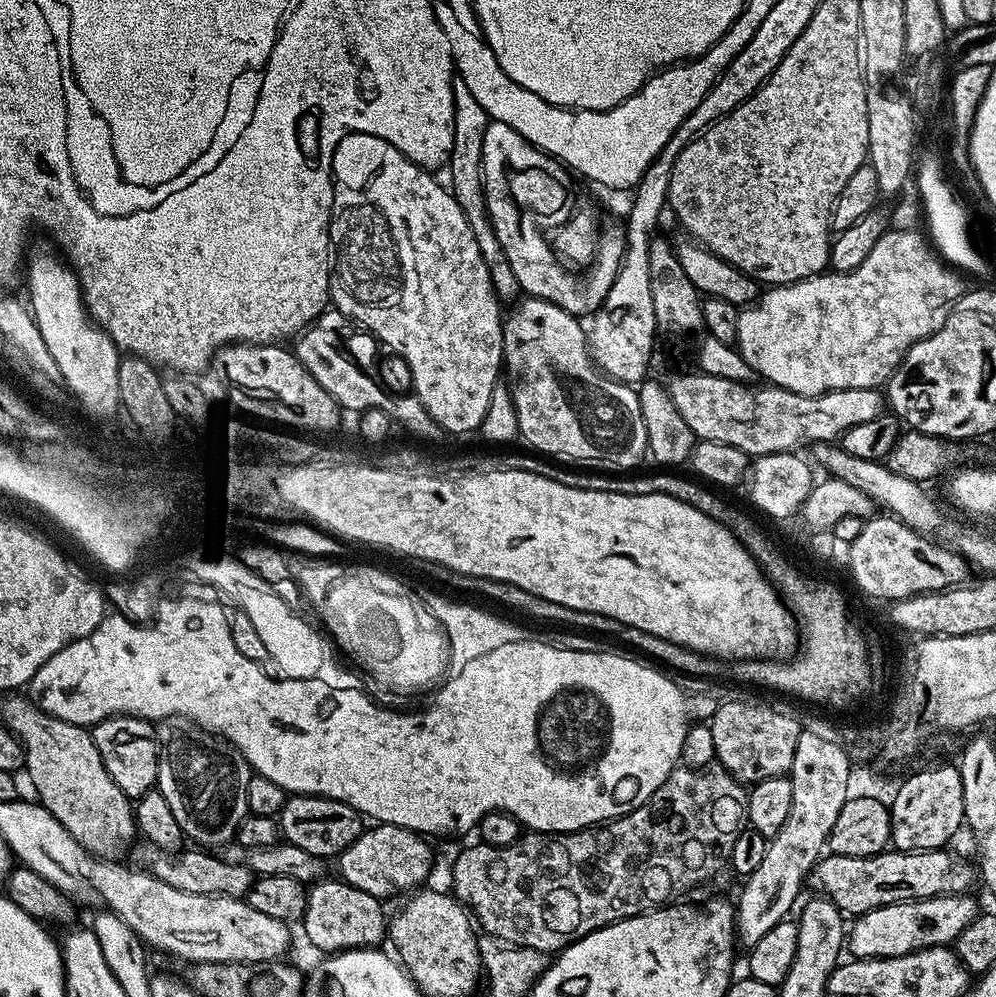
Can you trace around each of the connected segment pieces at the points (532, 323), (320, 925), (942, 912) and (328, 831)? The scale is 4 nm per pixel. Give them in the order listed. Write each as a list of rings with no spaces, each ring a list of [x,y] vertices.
[[[530,296],[521,299],[521,304],[516,304],[512,308],[512,313],[504,316],[504,362],[506,376],[509,381],[516,380],[516,384],[511,385],[514,410],[517,411],[517,426],[519,435],[529,444],[529,449],[543,454],[548,458],[555,458],[557,461],[575,462],[580,466],[587,466],[592,470],[607,470],[612,474],[620,474],[625,470],[632,470],[640,459],[645,459],[648,451],[646,442],[646,426],[642,422],[642,410],[638,406],[638,391],[631,384],[624,384],[621,380],[616,380],[613,376],[608,376],[597,368],[592,360],[592,354],[588,350],[588,333],[585,325],[580,325],[578,321],[569,313],[567,307],[554,306],[554,302],[546,302],[537,296]]]
[[[339,878],[317,880],[315,884],[308,888],[308,901],[302,921],[304,936],[320,951],[320,954],[335,954],[348,952],[351,948],[375,948],[383,945],[386,940],[388,920],[386,915],[384,916],[384,908],[380,904],[383,904],[381,897],[366,894],[366,890],[351,888],[349,884],[345,884]]]
[[[975,895],[935,896],[925,900],[907,900],[890,906],[861,912],[846,932],[846,948],[857,960],[898,958],[927,948],[951,945],[978,915]]]
[[[289,795],[278,817],[279,835],[287,843],[325,858],[339,857],[346,850],[346,846],[350,846],[350,842],[362,835],[365,827],[361,813],[355,812],[346,802],[338,802],[325,796]]]

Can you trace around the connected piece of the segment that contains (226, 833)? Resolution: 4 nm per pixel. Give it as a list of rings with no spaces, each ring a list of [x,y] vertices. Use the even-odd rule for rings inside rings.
[[[187,718],[159,721],[155,729],[160,745],[156,788],[166,798],[185,837],[204,850],[220,850],[233,843],[238,826],[249,815],[246,782],[254,773],[248,760],[230,741],[191,724]]]

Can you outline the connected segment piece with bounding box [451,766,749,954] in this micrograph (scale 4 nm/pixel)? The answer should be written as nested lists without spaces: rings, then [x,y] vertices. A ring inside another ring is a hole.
[[[678,766],[662,782],[662,786],[649,798],[645,804],[632,809],[617,820],[609,820],[599,826],[582,828],[579,832],[533,832],[525,831],[517,840],[510,845],[501,848],[488,845],[483,842],[475,842],[469,848],[464,848],[456,856],[452,864],[452,888],[457,900],[464,905],[465,909],[474,917],[475,923],[490,936],[496,936],[508,946],[517,948],[533,948],[539,952],[559,954],[566,946],[570,946],[575,940],[586,938],[599,928],[610,926],[619,920],[625,920],[631,916],[641,916],[643,912],[653,911],[667,905],[679,892],[708,880],[720,867],[727,865],[732,859],[734,842],[738,842],[738,834],[742,834],[748,824],[748,794],[749,789],[735,780],[732,775],[725,772],[719,766],[709,766],[703,770]]]

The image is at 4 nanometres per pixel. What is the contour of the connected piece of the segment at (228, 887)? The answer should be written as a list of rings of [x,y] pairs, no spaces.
[[[140,842],[134,848],[137,860],[135,860],[135,863],[151,876],[156,876],[162,882],[174,886],[174,890],[186,890],[186,894],[247,897],[248,892],[252,888],[254,874],[245,864],[231,864],[224,860],[223,855],[209,854],[204,850],[188,851],[164,852],[158,846]]]

